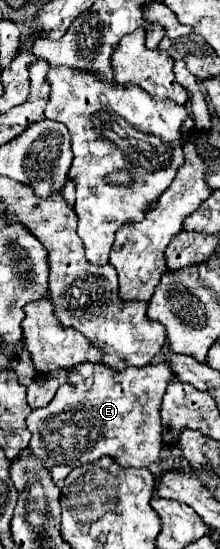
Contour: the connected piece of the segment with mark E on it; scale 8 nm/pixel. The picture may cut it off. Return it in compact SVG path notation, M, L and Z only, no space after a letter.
M153 362L145 368L127 368L123 372L113 372L105 364L77 364L69 370L69 378L59 386L55 398L45 406L37 408L27 418L27 428L31 432L29 448L31 452L45 460L53 480L61 484L67 474L83 464L95 462L101 456L113 458L121 466L147 468L159 460L161 452L161 418L159 408L167 384L175 378L167 362Z

